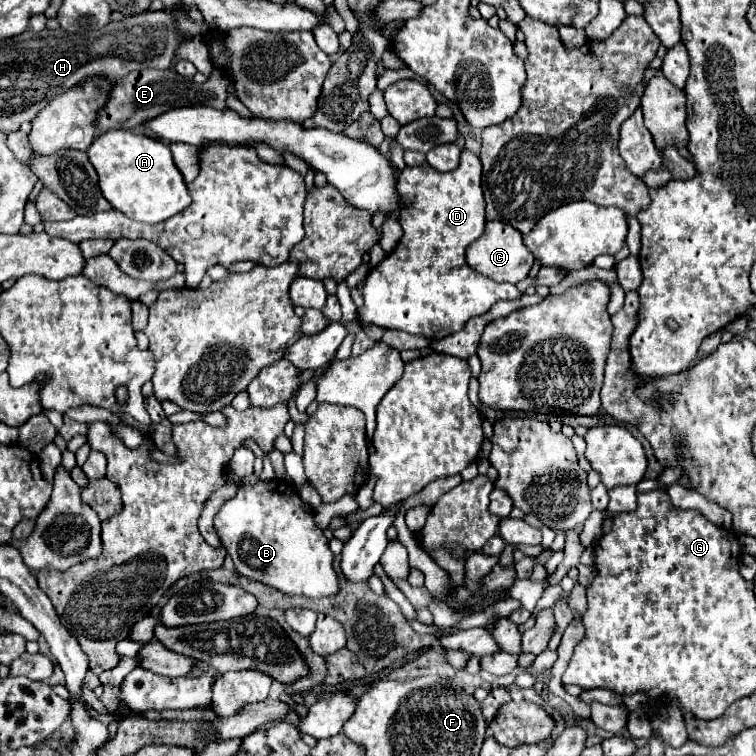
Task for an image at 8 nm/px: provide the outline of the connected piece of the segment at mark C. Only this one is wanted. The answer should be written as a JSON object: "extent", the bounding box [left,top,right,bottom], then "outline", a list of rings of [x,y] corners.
{"extent":[467,222,535,284],"outline":[[[487,222],[485,234],[467,248],[467,264],[495,282],[511,282],[511,284],[521,282],[523,278],[527,278],[533,260],[535,258],[531,250],[523,244],[521,232],[515,230],[511,224],[503,222]]]}

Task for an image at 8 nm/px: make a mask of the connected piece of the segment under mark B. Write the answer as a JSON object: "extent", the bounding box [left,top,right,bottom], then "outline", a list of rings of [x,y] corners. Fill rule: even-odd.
{"extent":[215,480,339,598],"outline":[[[285,480],[239,488],[215,516],[215,530],[241,576],[271,586],[287,596],[325,598],[339,592],[329,540],[317,528],[311,506]]]}

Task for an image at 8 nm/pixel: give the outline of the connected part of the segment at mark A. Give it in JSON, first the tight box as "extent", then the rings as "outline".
{"extent":[87,130,191,222],"outline":[[[111,130],[99,134],[87,150],[87,158],[97,170],[99,188],[109,204],[137,222],[163,222],[191,204],[191,196],[177,170],[169,146],[133,130]]]}

